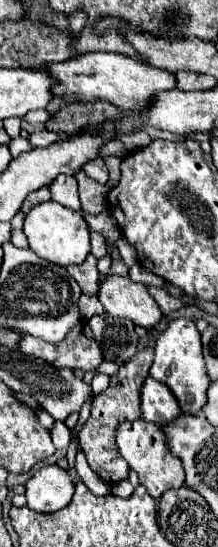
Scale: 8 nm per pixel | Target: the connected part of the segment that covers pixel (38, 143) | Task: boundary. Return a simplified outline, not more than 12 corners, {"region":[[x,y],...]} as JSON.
{"region":[[47,129],[29,135],[31,147],[47,147],[67,135],[57,135]]}

